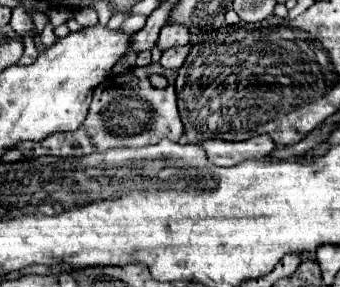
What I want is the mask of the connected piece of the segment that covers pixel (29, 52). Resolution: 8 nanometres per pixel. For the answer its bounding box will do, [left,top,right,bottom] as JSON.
[18,38,38,64]

